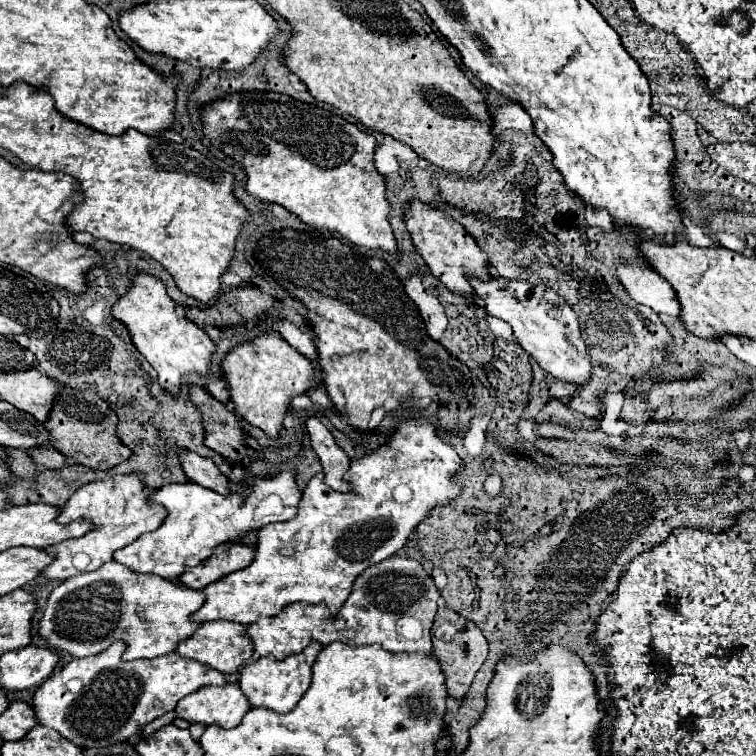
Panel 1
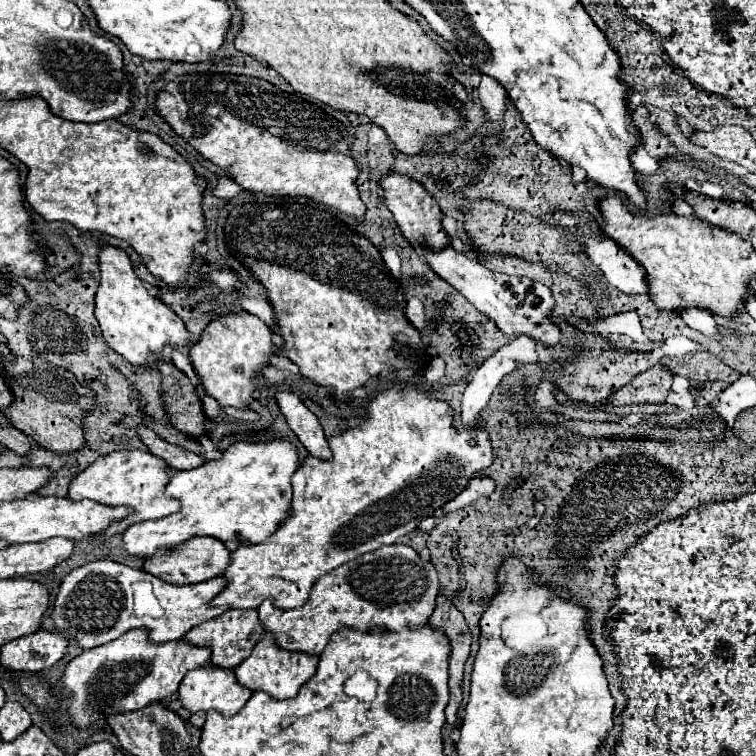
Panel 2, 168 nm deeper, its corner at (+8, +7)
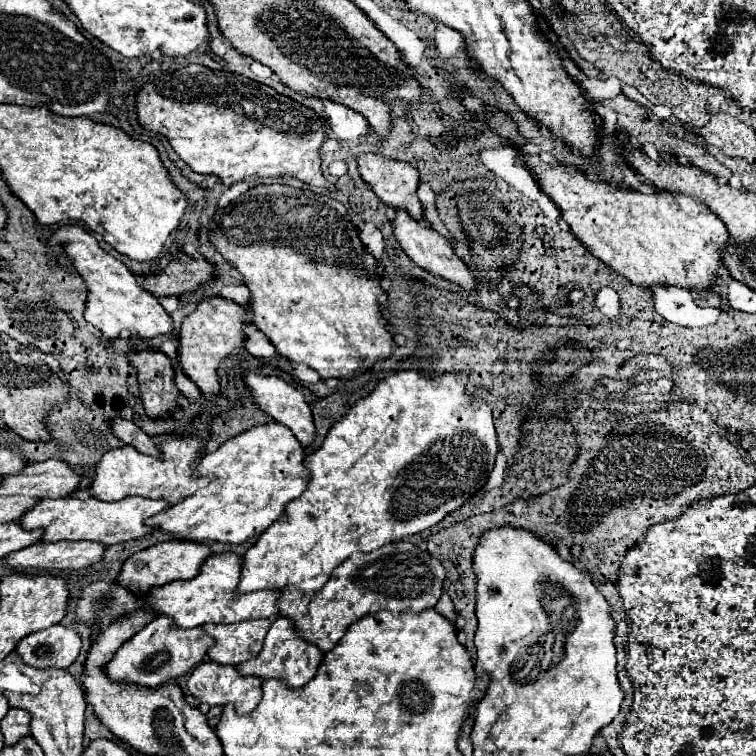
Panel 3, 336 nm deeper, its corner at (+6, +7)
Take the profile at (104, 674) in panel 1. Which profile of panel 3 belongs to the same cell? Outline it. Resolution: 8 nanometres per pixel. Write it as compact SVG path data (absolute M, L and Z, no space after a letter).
M158 615L114 653L112 661L106 663L104 667L104 673L108 675L108 679L118 683L132 683L132 685L156 689L162 683L168 683L186 675L190 669L202 663L206 651L212 645L214 645L214 639L206 635L202 629L194 627L194 629L180 631L172 627L172 619L164 619L164 615Z

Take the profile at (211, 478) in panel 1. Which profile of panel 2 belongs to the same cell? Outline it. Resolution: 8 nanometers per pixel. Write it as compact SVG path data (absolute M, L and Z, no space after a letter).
M138 427L138 437L148 447L150 453L154 453L160 459L164 459L172 469L194 469L194 467L200 467L204 463L204 459L198 457L196 453L186 451L186 449L182 449L178 445L166 443L164 439L160 439L148 427Z

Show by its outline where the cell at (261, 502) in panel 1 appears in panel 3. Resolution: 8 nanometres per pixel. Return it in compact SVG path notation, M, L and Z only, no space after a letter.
M280 423L258 425L228 439L218 451L206 453L194 473L196 477L208 477L210 483L188 499L150 517L146 521L148 527L176 539L246 543L284 517L288 503L300 497L308 485L304 447Z

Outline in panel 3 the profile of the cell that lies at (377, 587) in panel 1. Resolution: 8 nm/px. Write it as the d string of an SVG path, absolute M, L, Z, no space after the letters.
M410 541L390 543L372 553L356 553L348 557L328 583L316 595L300 595L296 587L284 587L280 591L278 615L294 623L300 639L316 645L320 651L330 651L344 637L348 625L356 623L364 615L376 611L400 613L420 613L432 609L442 595L444 567L428 551L420 551Z

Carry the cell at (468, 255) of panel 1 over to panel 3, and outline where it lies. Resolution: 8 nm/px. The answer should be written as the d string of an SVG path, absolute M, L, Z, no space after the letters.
M362 153L358 157L362 179L390 207L406 209L416 221L424 217L422 203L416 195L420 173L408 163L398 163L382 155Z

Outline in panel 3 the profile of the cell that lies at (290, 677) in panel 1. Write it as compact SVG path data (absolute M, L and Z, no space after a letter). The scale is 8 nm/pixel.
M278 617L272 623L272 627L270 627L270 631L268 631L268 635L264 639L264 647L258 653L258 657L254 657L254 659L238 665L238 671L244 677L252 677L254 675L254 677L260 677L260 679L278 679L278 681L286 683L288 687L298 689L298 687L304 687L316 675L318 665L322 661L322 655L324 653L318 647L314 647L314 645L298 639L298 635L296 635L290 619Z

